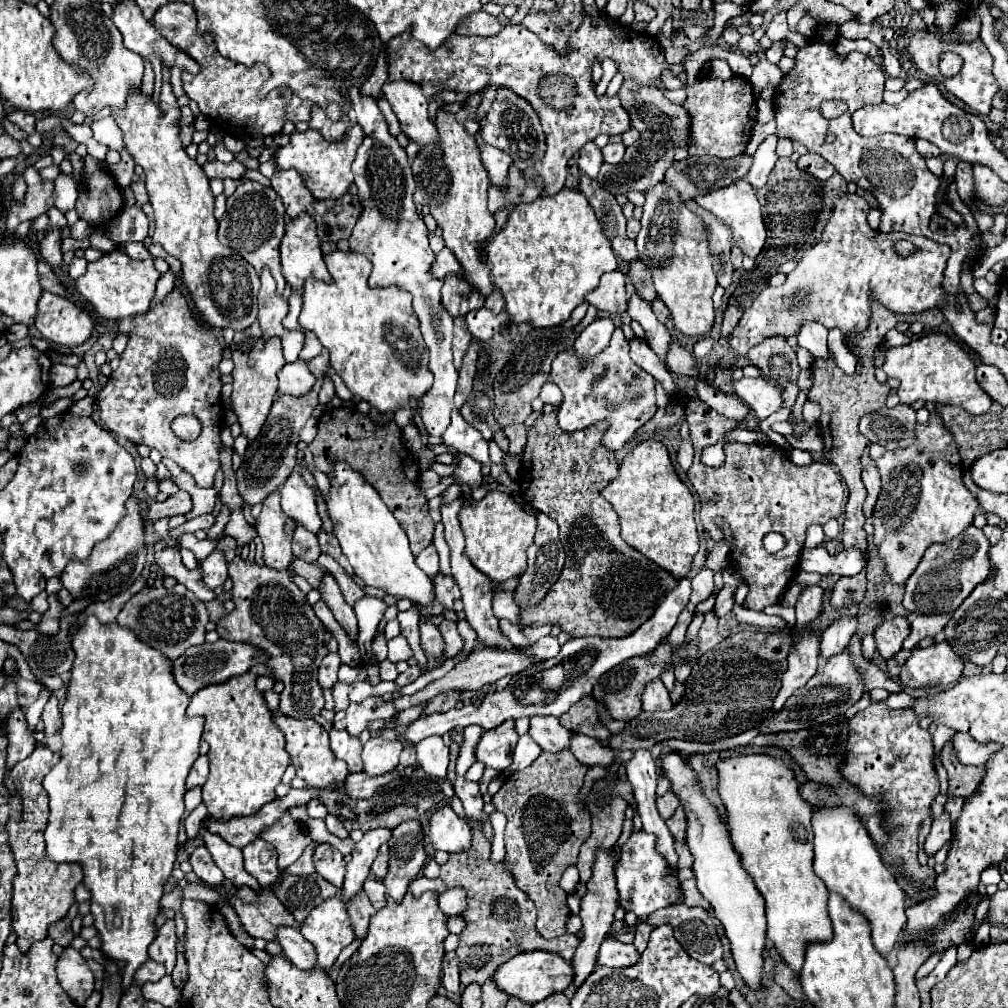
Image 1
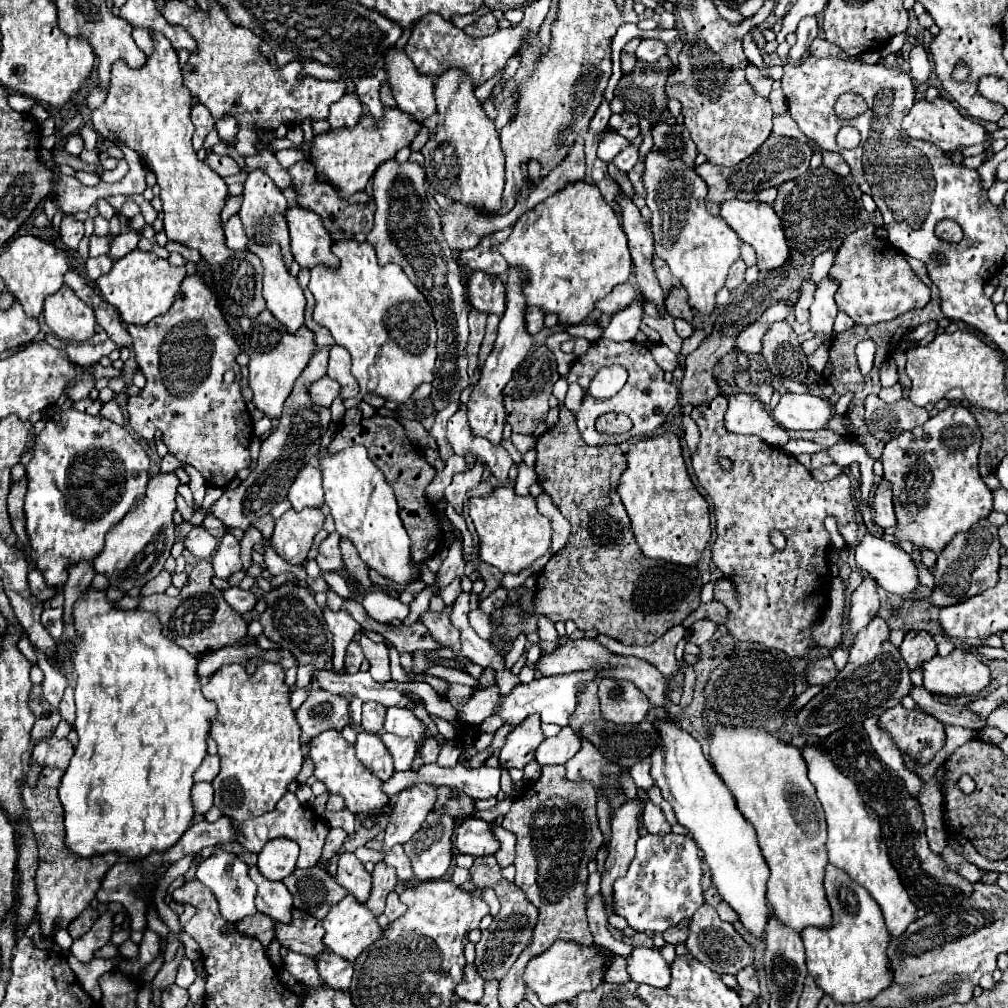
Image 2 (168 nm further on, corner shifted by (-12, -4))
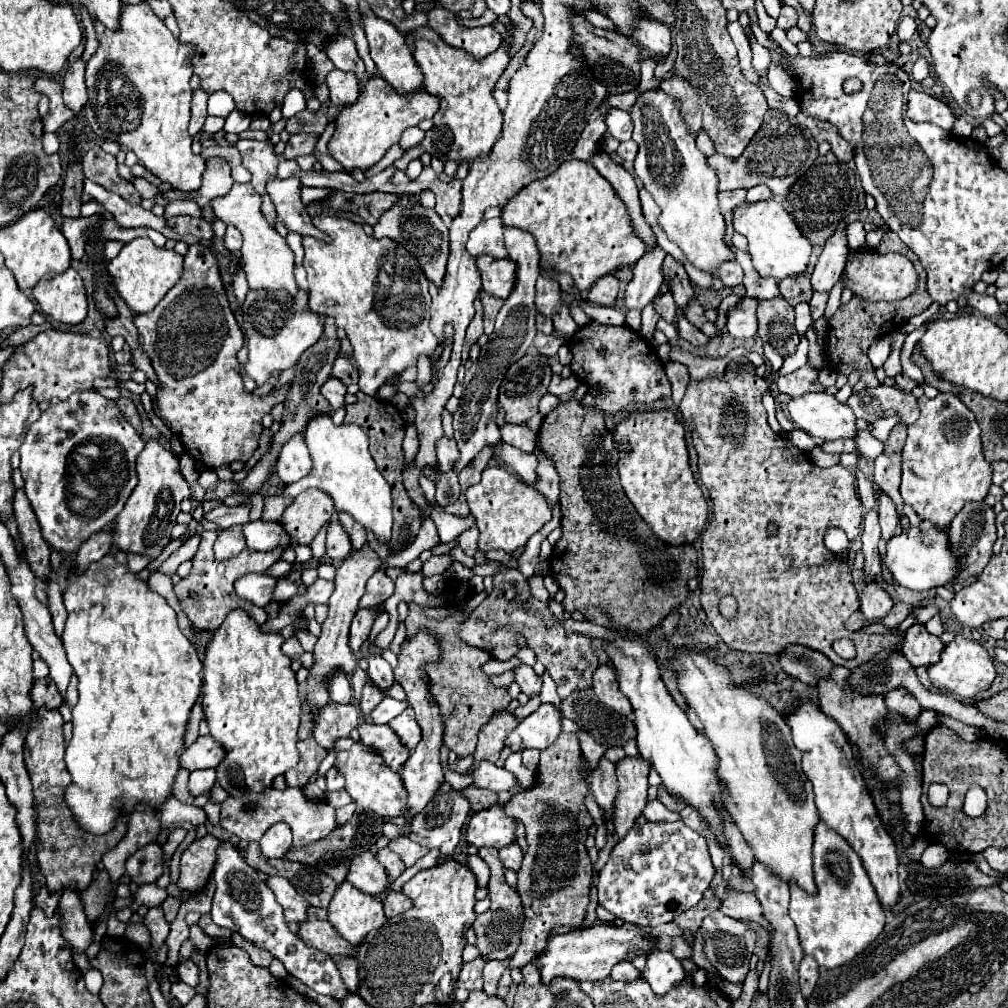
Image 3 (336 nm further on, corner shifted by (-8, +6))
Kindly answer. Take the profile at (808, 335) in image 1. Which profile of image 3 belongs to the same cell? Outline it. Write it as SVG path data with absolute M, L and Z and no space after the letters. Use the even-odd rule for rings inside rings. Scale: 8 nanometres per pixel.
M841 221L841 225L835 229L835 233L825 243L825 249L819 255L819 261L811 277L813 291L831 291L831 287L839 281L845 269L845 263L847 263L847 255L849 255L845 229L847 225L845 221Z

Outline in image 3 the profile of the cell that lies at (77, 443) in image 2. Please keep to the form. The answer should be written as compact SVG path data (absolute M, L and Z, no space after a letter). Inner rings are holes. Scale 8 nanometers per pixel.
M77 391L69 399L51 405L41 417L29 425L21 453L21 473L25 479L25 493L39 519L45 541L59 553L75 553L83 541L93 533L111 525L123 511L125 501L137 485L137 455L143 451L145 441L127 423L117 403L105 399L99 391Z

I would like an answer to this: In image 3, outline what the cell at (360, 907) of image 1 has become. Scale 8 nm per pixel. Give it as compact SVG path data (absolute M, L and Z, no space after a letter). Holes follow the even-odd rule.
M385 847L385 849L379 849L379 853L377 853L377 859L379 859L379 863L387 869L387 875L389 875L389 879L391 881L395 881L407 867L405 867L405 863L399 859L399 855L397 853L393 853L389 847Z

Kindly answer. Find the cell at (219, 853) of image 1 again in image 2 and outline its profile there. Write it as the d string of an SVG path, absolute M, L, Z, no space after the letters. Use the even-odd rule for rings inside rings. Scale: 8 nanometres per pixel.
M255 865L249 867L249 877L257 885L257 897L255 897L255 907L257 911L269 915L275 921L289 921L291 919L291 905L293 899L287 891L287 887L281 881L269 881L265 879Z

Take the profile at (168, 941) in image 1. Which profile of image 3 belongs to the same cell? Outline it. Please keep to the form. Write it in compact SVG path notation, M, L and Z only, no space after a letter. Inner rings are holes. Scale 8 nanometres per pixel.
M183 961L183 963L177 965L177 977L183 983L187 983L187 985L197 987L197 983L199 983L199 969L197 969L197 965L193 961Z

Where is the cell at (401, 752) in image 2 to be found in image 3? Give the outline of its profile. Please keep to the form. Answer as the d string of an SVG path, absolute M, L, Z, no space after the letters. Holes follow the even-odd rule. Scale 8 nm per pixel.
M407 705L405 713L397 715L397 719L393 719L389 725L391 725L393 731L401 737L401 741L405 743L407 749L417 747L417 743L421 741L421 727L419 727L419 723L415 721L415 711L413 711L411 705Z

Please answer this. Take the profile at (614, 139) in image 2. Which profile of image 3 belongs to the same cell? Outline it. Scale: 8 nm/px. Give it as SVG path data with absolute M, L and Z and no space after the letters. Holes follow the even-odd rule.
M609 109L605 113L605 123L607 123L607 133L611 133L615 139L619 139L619 141L631 139L633 123L631 123L631 117L627 111Z

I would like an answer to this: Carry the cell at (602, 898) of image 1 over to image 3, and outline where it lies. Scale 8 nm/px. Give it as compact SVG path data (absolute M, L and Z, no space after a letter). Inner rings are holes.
M625 757L617 765L617 779L619 779L619 795L615 801L615 835L621 839L635 823L635 819L641 815L645 803L647 803L647 777L651 771L651 763L637 757Z

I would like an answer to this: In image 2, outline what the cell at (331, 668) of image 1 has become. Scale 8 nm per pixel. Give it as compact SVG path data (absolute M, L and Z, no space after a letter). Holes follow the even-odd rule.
M351 641L349 647L347 647L347 655L345 655L345 673L347 673L347 675L357 673L363 659L365 659L365 657L363 657L363 651L361 651L359 643Z

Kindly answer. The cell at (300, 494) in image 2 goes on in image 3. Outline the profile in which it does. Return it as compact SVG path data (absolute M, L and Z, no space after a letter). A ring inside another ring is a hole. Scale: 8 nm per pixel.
M295 435L291 437L279 451L277 463L275 463L275 471L279 475L279 479L289 485L299 481L301 477L305 477L305 473L309 473L311 467L311 457L305 445L303 435Z

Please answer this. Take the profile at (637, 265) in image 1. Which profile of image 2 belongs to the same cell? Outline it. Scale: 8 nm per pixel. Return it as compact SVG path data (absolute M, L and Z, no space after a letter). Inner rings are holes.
M683 287L669 289L669 295L665 299L665 309L671 317L683 317L687 321L691 321L691 317L693 317L691 307L685 303L685 289Z

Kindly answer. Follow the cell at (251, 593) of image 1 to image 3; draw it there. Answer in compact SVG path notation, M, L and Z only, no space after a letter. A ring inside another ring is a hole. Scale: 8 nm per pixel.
M329 703L325 709L321 709L321 717L317 717L317 725L313 725L313 737L321 747L333 749L335 741L349 737L349 733L357 725L359 725L359 711L355 705Z

